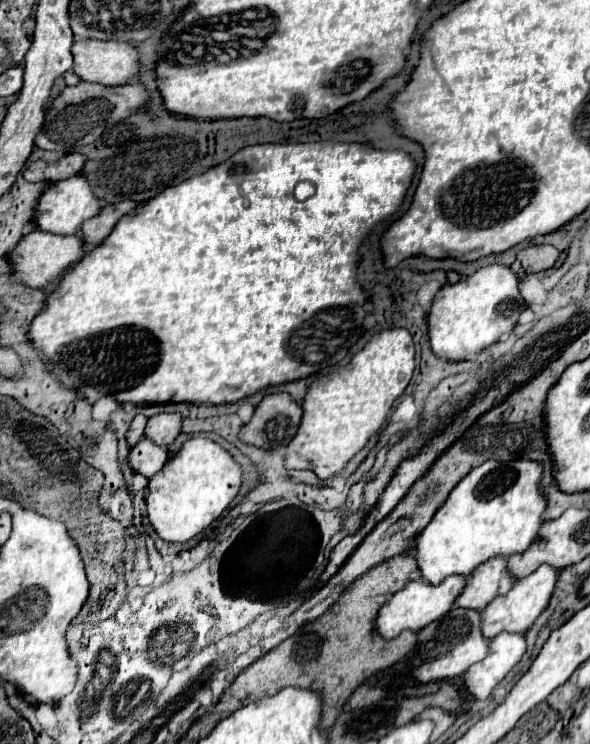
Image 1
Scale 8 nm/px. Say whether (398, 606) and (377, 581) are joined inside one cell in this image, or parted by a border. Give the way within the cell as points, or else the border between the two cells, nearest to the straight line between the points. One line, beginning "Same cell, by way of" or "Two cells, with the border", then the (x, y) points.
Two cells, with the border (412, 581), (409, 581), (403, 589), (397, 591), (391, 597), (391, 600), (381, 607), (376, 623)

